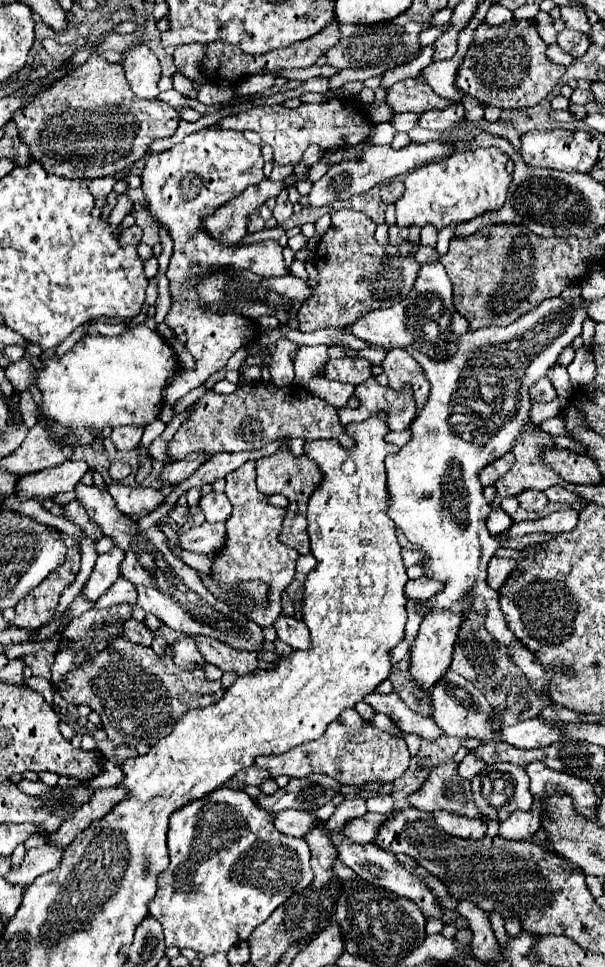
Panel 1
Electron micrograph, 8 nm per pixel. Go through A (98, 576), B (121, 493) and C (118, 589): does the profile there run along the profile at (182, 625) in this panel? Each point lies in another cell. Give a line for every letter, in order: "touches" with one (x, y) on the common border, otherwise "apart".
A: touches (120, 559)
B: touches (117, 506)
C: touches (132, 586)

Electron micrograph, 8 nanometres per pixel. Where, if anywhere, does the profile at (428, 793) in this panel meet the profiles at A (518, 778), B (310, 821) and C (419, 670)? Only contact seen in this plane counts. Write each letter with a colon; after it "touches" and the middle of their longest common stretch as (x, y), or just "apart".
A: touches (476, 802)
B: apart
C: apart

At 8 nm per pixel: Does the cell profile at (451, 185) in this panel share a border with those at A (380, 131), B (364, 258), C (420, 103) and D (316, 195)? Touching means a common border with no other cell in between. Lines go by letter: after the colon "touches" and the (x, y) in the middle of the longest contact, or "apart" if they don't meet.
A: apart
B: apart
C: apart
D: touches (419, 165)

